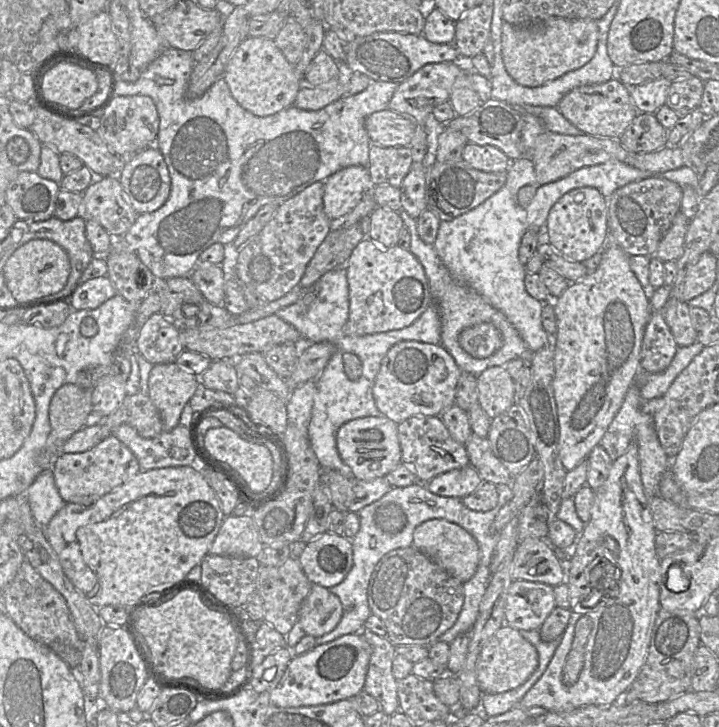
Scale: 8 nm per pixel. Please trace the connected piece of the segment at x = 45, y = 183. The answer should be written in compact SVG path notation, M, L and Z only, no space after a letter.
M21 172L9 184L6 190L5 203L12 209L18 220L45 221L54 216L56 198L60 183L42 178L37 172Z

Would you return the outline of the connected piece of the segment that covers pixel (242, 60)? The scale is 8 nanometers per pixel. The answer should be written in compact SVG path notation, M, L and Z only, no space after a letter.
M248 37L231 56L223 77L238 104L255 116L267 117L292 106L304 81L295 66L289 63L275 41Z

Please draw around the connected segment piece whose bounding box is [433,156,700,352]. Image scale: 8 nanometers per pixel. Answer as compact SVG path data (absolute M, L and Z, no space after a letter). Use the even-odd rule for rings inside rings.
M530 156L512 160L506 175L505 184L480 205L452 220L441 221L433 246L451 276L473 289L493 308L500 311L517 330L531 352L547 346L549 334L541 322L543 302L530 296L524 285L527 271L519 261L518 249L526 231L543 230L553 205L564 194L576 188L594 187L608 199L617 189L650 176L662 176L679 184L680 187L691 186L697 192L700 183L699 173L690 165L653 175L648 171L612 160L582 167L559 180L539 186ZM523 186L536 188L535 196L526 208L518 204L517 193Z

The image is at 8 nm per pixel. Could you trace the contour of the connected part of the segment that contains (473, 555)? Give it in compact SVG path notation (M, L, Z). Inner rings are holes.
M430 519L418 525L413 533L413 546L461 583L471 579L478 568L480 549L477 541L464 528L447 520Z

